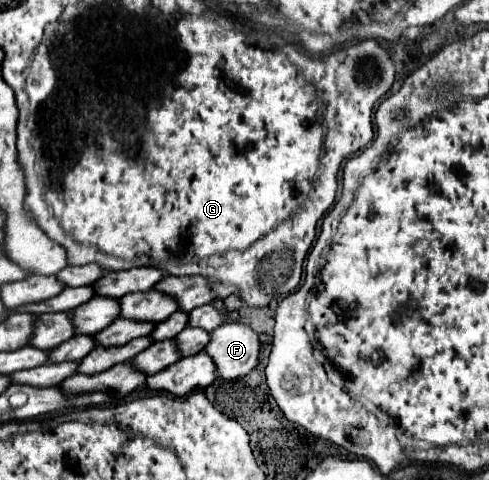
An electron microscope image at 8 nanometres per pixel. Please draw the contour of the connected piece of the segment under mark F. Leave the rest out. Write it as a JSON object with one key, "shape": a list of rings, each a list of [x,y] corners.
{"shape":[[[223,323],[211,331],[205,353],[213,359],[217,377],[239,379],[247,375],[259,359],[259,337],[243,323]]]}

